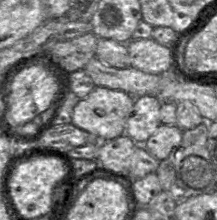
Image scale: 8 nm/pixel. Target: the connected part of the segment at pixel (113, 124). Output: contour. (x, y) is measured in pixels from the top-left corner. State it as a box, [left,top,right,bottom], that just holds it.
[71,86,134,141]

